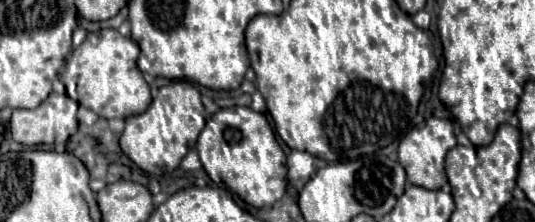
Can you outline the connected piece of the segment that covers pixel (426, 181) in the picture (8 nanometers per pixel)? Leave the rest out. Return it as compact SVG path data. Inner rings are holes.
M429 118L426 123L413 127L402 138L398 147L398 160L404 166L406 176L410 174L408 180L412 184L422 186L426 190L440 190L448 184L448 178L444 174L444 158L446 158L446 152L454 146L456 146L456 136L454 136L452 122L442 118Z

